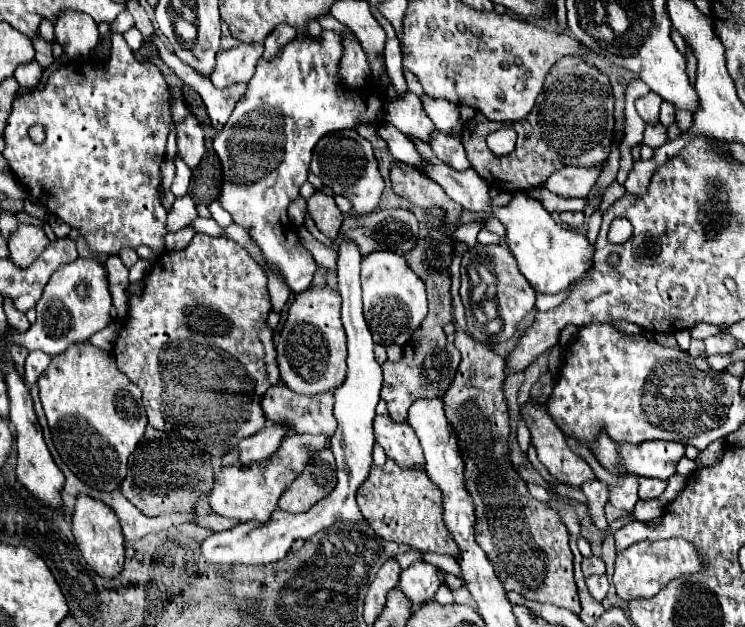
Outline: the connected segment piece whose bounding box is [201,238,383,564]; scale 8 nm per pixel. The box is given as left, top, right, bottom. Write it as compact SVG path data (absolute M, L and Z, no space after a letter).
M339 238L337 240L337 282L339 282L339 294L343 298L343 326L347 332L347 378L341 386L333 390L335 406L333 416L337 418L337 432L331 436L331 450L337 460L337 486L333 492L325 498L321 498L309 512L303 514L291 514L283 510L275 510L267 522L241 522L225 532L211 534L203 540L201 552L209 562L217 564L273 564L289 552L295 538L311 538L313 534L329 528L333 522L347 520L347 522L365 522L361 518L361 512L355 502L355 494L365 482L371 466L373 466L373 446L375 446L375 434L373 434L373 418L375 418L375 406L379 402L379 390L381 390L381 366L375 362L373 348L375 342L371 338L371 332L363 318L361 308L361 282L359 282L359 262L361 252L359 246L351 238Z

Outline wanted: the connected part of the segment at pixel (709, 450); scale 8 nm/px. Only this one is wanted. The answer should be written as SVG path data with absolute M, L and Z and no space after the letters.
M719 440L719 442L711 442L703 452L699 452L699 456L697 456L697 466L701 468L701 466L711 466L717 458L721 458L721 450L723 450L723 446L725 446L725 440Z

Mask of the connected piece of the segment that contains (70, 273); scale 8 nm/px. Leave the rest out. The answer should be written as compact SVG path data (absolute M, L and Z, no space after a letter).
M77 258L57 268L49 278L43 296L37 302L37 322L23 334L13 328L7 330L5 352L9 352L9 348L15 344L27 350L41 350L49 356L57 356L73 342L87 342L95 332L103 330L111 322L109 310L111 292L103 264L93 258Z

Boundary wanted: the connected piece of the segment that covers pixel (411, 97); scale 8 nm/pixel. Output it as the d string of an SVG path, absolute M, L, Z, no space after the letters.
M412 93L406 94L393 103L387 102L385 116L387 116L387 122L399 128L401 132L427 144L431 140L431 134L437 132L433 122L421 110L421 100Z

